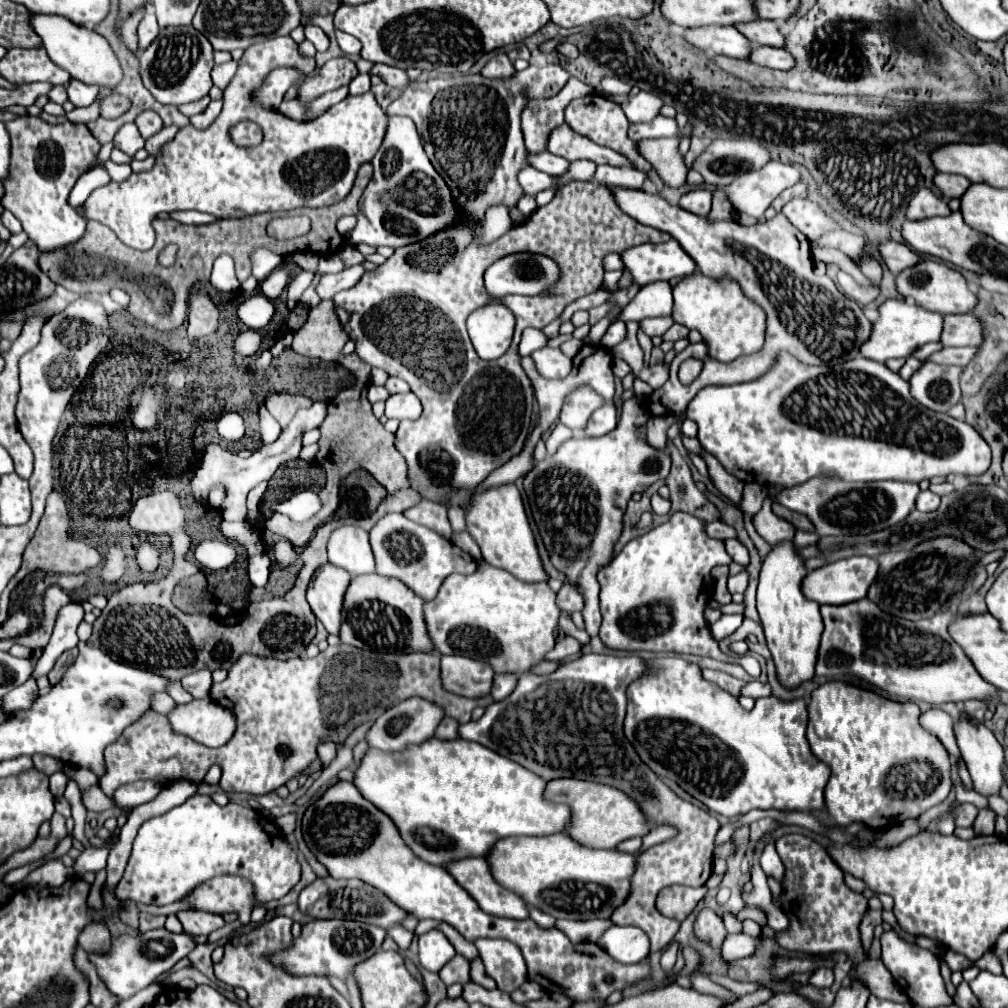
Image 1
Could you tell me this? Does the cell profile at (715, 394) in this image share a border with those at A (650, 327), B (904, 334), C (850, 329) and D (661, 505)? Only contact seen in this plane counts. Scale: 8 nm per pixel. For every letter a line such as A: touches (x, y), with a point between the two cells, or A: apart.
A: apart
B: touches (872, 359)
C: touches (770, 370)
D: apart

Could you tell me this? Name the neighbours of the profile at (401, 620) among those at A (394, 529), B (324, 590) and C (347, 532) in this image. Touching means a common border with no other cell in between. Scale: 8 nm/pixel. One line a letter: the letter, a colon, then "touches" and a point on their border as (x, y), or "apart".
A: touches (403, 583)
B: touches (342, 607)
C: touches (363, 574)

